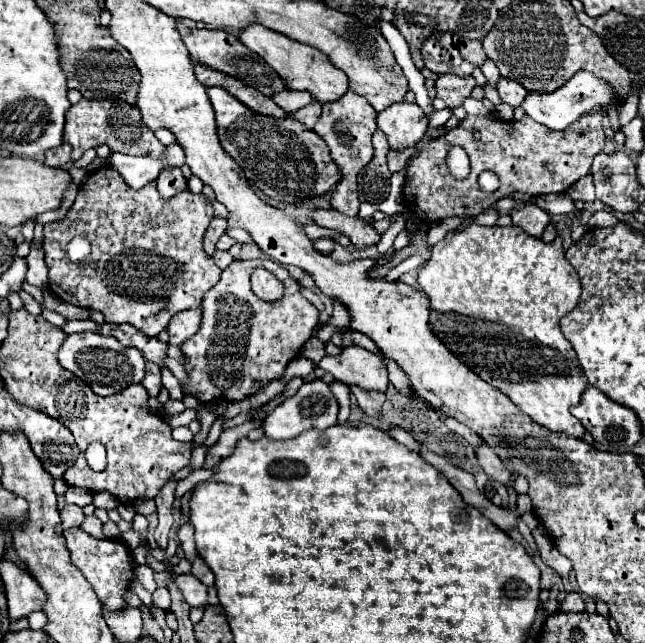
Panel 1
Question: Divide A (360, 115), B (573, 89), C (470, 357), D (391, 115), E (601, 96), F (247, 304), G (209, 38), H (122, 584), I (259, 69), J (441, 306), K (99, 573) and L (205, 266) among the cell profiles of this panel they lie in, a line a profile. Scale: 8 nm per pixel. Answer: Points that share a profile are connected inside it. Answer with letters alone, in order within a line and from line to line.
A
B E
C J
D
F
G I
H K
L

